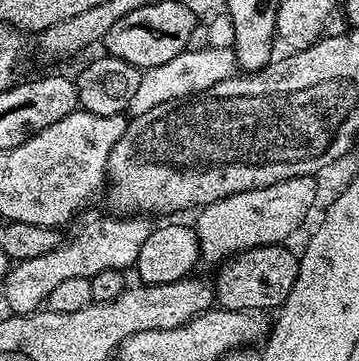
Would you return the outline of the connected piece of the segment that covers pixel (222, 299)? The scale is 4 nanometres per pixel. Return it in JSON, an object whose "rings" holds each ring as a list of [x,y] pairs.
{"rings":[[[272,243],[269,247],[255,247],[249,251],[241,251],[239,255],[219,264],[216,279],[214,278],[214,299],[225,311],[258,311],[284,306],[286,297],[290,297],[290,289],[294,289],[294,281],[298,277],[299,254],[291,251],[288,245]]]}

